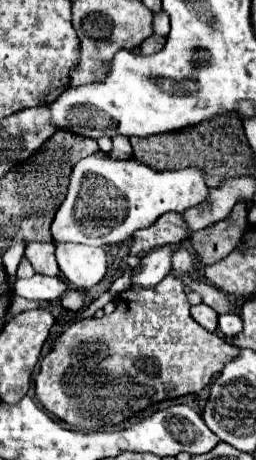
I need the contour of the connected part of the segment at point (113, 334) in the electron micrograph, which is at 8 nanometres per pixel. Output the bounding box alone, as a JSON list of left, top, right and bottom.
[34,247,240,431]

